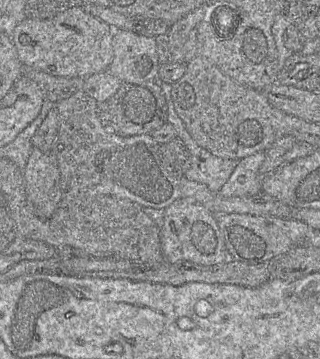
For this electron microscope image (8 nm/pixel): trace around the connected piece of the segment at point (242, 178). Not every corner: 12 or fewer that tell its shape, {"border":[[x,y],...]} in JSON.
{"border":[[265,151],[240,159],[219,194],[262,191]]}

